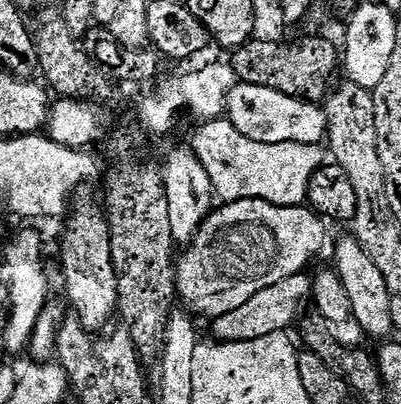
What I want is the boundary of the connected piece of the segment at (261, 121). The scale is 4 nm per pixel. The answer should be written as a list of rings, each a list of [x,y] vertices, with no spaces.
[[[235,83],[232,99],[227,101],[228,118],[244,136],[257,142],[276,144],[286,140],[298,143],[319,144],[329,133],[329,123],[323,105],[294,97],[268,85]]]

